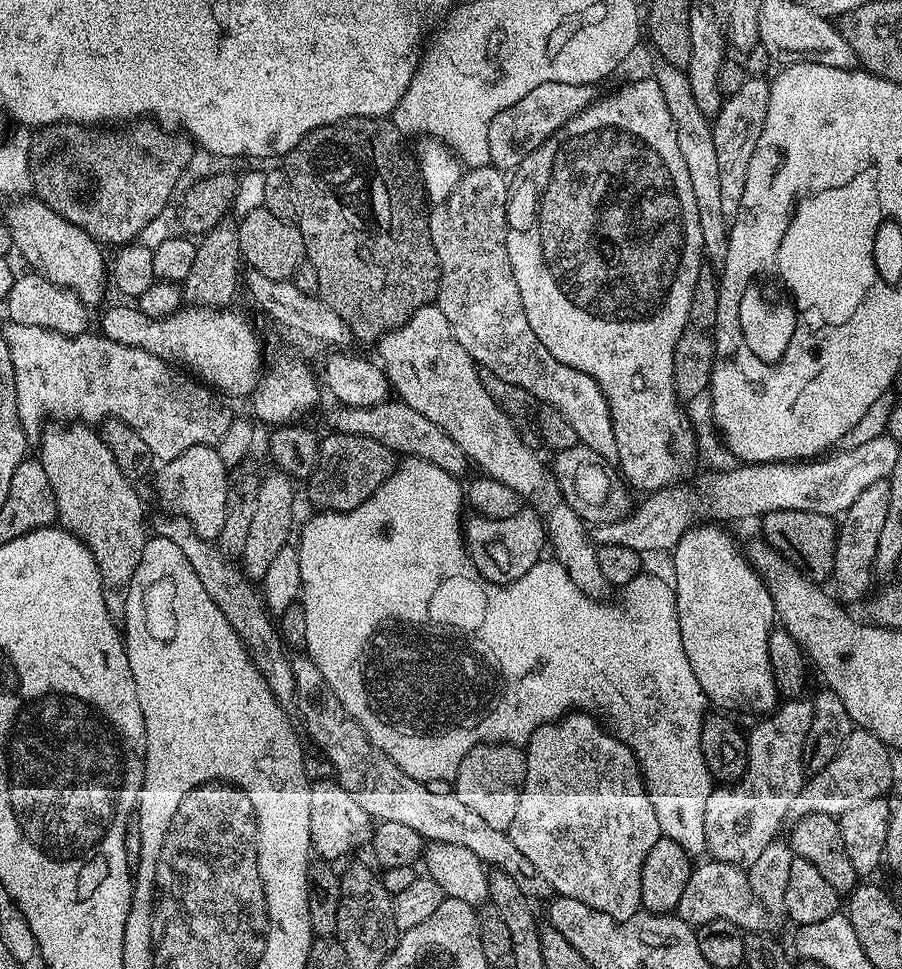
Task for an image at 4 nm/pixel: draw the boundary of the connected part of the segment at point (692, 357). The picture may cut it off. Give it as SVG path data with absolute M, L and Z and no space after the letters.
M707 262L701 263L698 282L694 282L694 298L690 298L690 322L682 330L682 338L678 338L678 346L674 350L674 390L677 401L686 402L697 394L709 391L712 383L712 364L716 360L714 329L719 293L717 269Z

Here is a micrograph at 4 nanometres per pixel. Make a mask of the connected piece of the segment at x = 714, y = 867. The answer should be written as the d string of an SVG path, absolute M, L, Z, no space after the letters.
M711 858L700 863L693 867L690 882L686 882L686 890L682 890L682 898L676 907L681 918L693 926L711 920L725 920L734 922L734 926L738 926L745 934L767 933L770 914L764 909L762 902L758 902L758 894L754 894L750 886L747 871Z

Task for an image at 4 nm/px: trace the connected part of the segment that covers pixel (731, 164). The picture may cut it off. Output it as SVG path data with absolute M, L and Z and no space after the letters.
M753 75L742 82L740 91L725 99L719 114L711 121L714 151L718 154L722 214L726 214L729 222L738 218L738 210L742 206L742 194L746 191L746 170L750 170L750 158L754 158L754 146L758 146L758 138L762 138L762 126L766 122L766 110L769 106L769 81Z

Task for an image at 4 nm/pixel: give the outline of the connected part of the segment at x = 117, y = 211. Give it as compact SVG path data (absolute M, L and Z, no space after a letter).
M144 118L139 122L133 123L131 126L124 126L121 132L112 132L116 130L97 130L92 126L83 124L52 124L49 128L39 129L31 137L29 146L29 170L32 179L31 191L39 198L40 201L50 210L57 212L63 220L70 222L74 226L81 228L86 235L91 236L93 240L101 245L120 244L116 246L127 246L139 237L140 233L149 222L165 211L169 207L168 199L172 196L172 191L177 191L179 176L182 174L188 159L191 158L194 151L193 145L187 139L179 140L176 134L165 130L161 125L153 122L151 119Z

